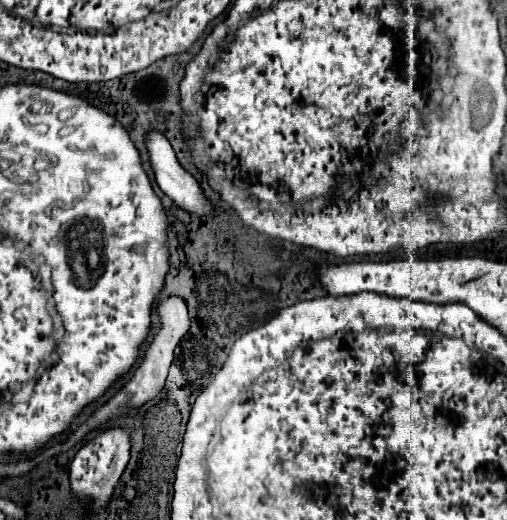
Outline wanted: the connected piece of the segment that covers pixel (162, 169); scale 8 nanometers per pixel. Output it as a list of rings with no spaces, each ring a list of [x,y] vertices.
[[[151,129],[147,131],[145,147],[161,191],[189,213],[199,213],[199,215],[211,213],[213,205],[203,197],[197,179],[179,165],[167,137],[161,131]]]

